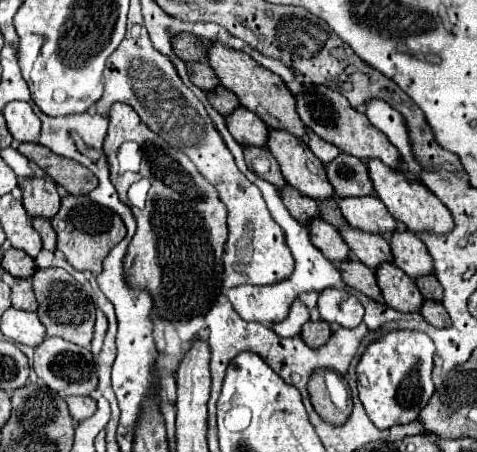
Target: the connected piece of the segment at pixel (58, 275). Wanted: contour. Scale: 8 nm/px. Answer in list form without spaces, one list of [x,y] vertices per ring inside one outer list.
[[[37,268],[33,274],[33,290],[39,302],[39,320],[47,328],[47,336],[59,336],[67,342],[87,346],[93,338],[93,324],[95,324],[95,306],[89,294],[81,290],[81,284],[65,272],[63,268]]]

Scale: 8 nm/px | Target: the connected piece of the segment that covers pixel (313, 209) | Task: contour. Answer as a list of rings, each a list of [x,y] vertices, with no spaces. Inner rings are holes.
[[[285,184],[285,188],[279,190],[283,204],[287,206],[287,210],[301,222],[301,224],[309,224],[307,220],[311,218],[319,218],[319,206],[313,198],[307,198],[303,194],[299,194],[299,190],[295,190],[293,186]]]

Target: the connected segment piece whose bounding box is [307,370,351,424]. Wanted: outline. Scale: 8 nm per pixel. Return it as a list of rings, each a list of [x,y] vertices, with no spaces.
[[[315,370],[315,374],[311,374],[309,378],[309,384],[307,384],[307,390],[309,390],[309,398],[311,398],[311,404],[315,408],[315,412],[329,424],[343,424],[343,420],[347,420],[349,416],[349,408],[345,410],[339,410],[331,398],[329,398],[329,392],[325,388],[325,382],[323,382],[323,372],[321,370]]]

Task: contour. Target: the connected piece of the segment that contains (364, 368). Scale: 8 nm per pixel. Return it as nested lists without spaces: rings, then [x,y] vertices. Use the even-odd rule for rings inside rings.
[[[391,330],[375,338],[357,362],[357,390],[369,420],[387,430],[395,424],[409,424],[417,418],[419,410],[433,394],[433,356],[435,344],[425,332],[417,330]]]

